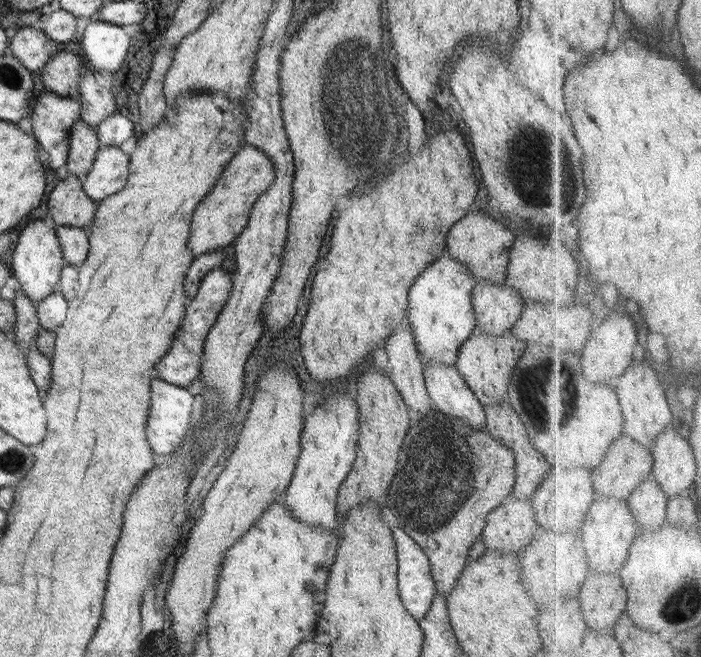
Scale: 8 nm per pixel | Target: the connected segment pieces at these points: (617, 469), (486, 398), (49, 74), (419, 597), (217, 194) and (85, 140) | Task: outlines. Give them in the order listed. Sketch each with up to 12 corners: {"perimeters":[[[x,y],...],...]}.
{"perimeters":[[[624,434],[596,470],[602,496],[630,500],[653,449]],[[474,329],[455,367],[483,406],[508,403],[526,341]],[[73,49],[53,55],[38,73],[44,88],[80,100],[84,64]],[[394,527],[399,598],[420,621],[436,594],[430,559]],[[245,143],[196,208],[184,279],[191,300],[275,181]],[[81,119],[69,132],[63,173],[86,176],[99,146],[96,129]]]}

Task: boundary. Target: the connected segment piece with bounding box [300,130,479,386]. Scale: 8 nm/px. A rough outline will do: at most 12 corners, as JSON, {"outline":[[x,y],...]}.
{"outline":[[428,136],[334,216],[300,334],[319,386],[405,322],[479,182]]}

